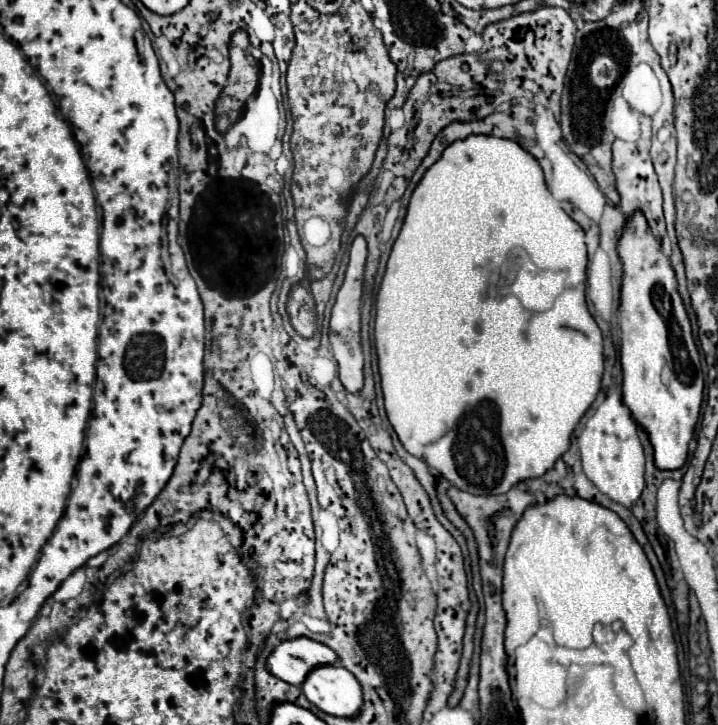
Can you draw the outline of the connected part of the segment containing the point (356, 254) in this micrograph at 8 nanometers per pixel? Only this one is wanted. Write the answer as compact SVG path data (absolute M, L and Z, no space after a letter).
M356 237L350 249L350 263L346 269L346 279L338 291L338 297L332 309L332 319L330 319L330 339L332 339L334 349L338 349L332 353L340 365L340 381L350 393L358 393L364 385L364 356L362 345L360 345L360 299L362 299L367 254L367 242L362 237Z

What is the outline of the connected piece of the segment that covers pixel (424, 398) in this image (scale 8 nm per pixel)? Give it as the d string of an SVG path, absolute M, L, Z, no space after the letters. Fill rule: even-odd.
M470 135L468 139L462 139L460 143L452 143L450 147L446 147L444 155L426 171L426 175L422 177L422 181L418 183L418 187L412 193L406 219L404 219L400 235L392 247L392 253L390 253L388 265L386 265L386 273L384 273L382 285L380 285L375 299L375 350L378 357L381 389L384 393L384 407L386 407L386 415L388 415L398 439L402 441L402 445L408 453L426 461L432 471L444 479L448 479L452 485L456 485L468 493L474 493L474 495L500 495L500 493L508 491L510 487L514 487L516 483L528 481L534 477L542 477L548 469L552 469L556 459L570 449L570 435L576 429L580 417L594 403L594 399L600 391L600 379L602 379L602 371L604 371L602 333L588 311L586 293L584 293L584 289L586 289L586 263L588 263L588 257L586 257L586 243L584 243L582 227L560 207L560 201L556 201L550 195L538 161L530 153L526 153L518 143L512 143L510 139L492 137L492 135ZM522 243L534 243L534 247L536 247L536 243L552 243L552 247L540 247L542 255L538 255L534 261L532 257L528 257L526 251L514 249L514 247L520 247ZM544 253L546 255L556 253L556 265L564 265L564 267L554 267L554 263L548 263ZM520 259L530 259L538 269L566 271L564 295L560 295L560 299L556 299L556 303L548 311L542 311L540 315L532 315L532 311L524 311L522 303L512 293L500 291L502 279L504 279L504 283L514 281L516 265ZM500 387L504 387L504 391L502 391L504 395L498 391Z

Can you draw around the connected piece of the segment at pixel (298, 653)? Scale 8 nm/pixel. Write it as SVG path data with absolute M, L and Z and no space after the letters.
M308 637L282 641L268 657L270 673L290 685L302 685L312 669L334 663L338 663L338 655Z

